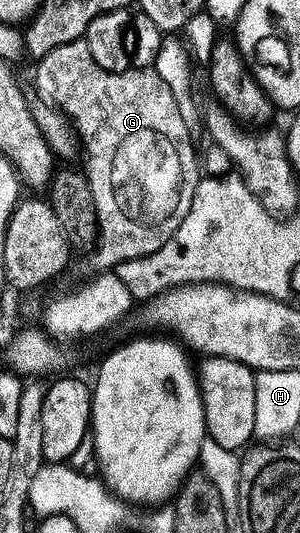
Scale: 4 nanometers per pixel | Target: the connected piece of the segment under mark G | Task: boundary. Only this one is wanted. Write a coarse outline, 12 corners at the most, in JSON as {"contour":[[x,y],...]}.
{"contour":[[39,60],[100,226],[94,272],[151,259],[202,178],[155,69]]}

